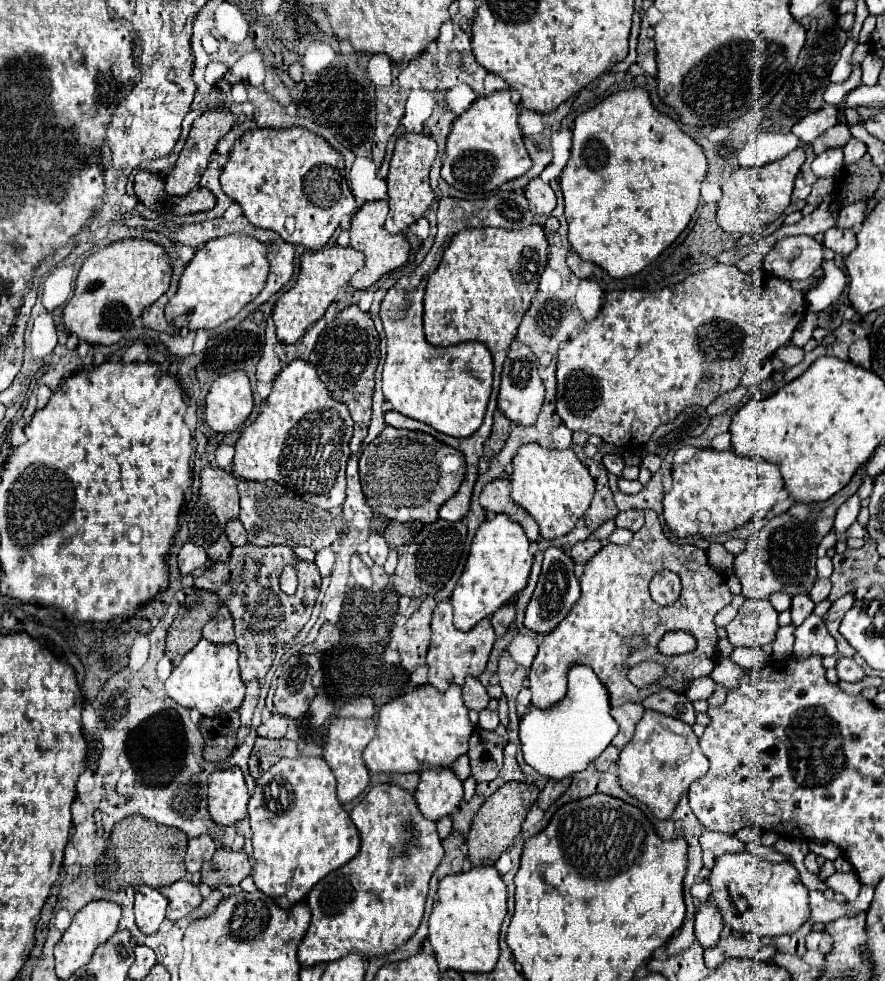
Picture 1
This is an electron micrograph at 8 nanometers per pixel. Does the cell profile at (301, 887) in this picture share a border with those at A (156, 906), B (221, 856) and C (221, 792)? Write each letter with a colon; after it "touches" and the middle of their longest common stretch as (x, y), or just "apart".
A: apart
B: touches (251, 867)
C: touches (247, 803)

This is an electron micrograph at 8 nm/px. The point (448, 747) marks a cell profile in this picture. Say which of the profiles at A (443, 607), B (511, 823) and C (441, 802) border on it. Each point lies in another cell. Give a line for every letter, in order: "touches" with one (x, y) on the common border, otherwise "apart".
A: touches (446, 690)
B: apart
C: touches (435, 767)

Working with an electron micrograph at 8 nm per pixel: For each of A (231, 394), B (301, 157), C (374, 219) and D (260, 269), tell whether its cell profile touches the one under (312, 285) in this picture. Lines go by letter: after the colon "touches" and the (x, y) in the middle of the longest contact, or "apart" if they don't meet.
A: apart
B: touches (317, 249)
C: touches (363, 263)
D: apart

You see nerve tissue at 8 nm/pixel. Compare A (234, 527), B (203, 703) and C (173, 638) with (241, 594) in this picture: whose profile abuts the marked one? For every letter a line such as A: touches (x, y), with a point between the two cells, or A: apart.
A: touches (240, 545)
B: touches (237, 662)
C: touches (210, 591)

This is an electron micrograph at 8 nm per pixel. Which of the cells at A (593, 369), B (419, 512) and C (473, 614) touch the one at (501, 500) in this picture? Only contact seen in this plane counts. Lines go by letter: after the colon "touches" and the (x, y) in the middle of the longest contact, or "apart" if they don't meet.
A: apart
B: apart
C: touches (516, 523)

